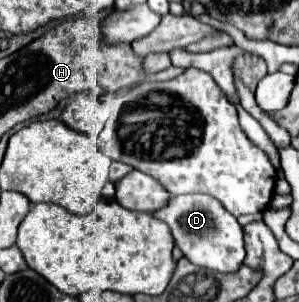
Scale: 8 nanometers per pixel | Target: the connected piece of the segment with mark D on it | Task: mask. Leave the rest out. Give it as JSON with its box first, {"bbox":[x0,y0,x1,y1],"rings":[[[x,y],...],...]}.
{"bbox":[154,194,246,274],"rings":[[[208,194],[172,196],[164,208],[154,212],[154,216],[168,224],[174,244],[192,264],[224,274],[236,272],[242,266],[242,260],[246,256],[242,226],[238,224],[236,216],[232,216],[220,202],[216,202],[216,198],[210,198]]]}

